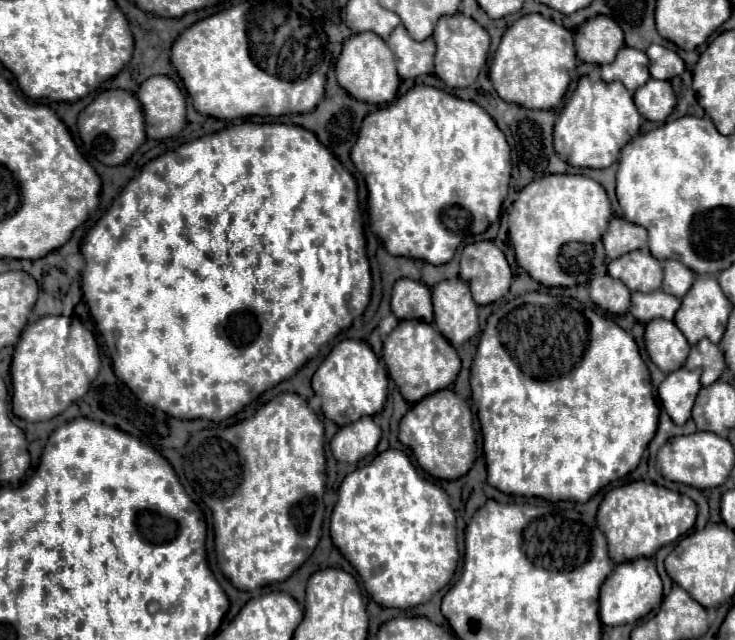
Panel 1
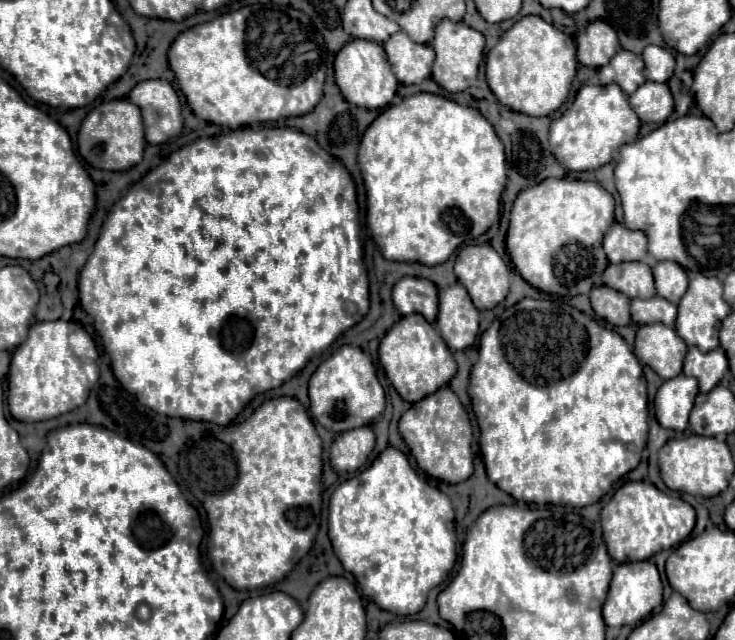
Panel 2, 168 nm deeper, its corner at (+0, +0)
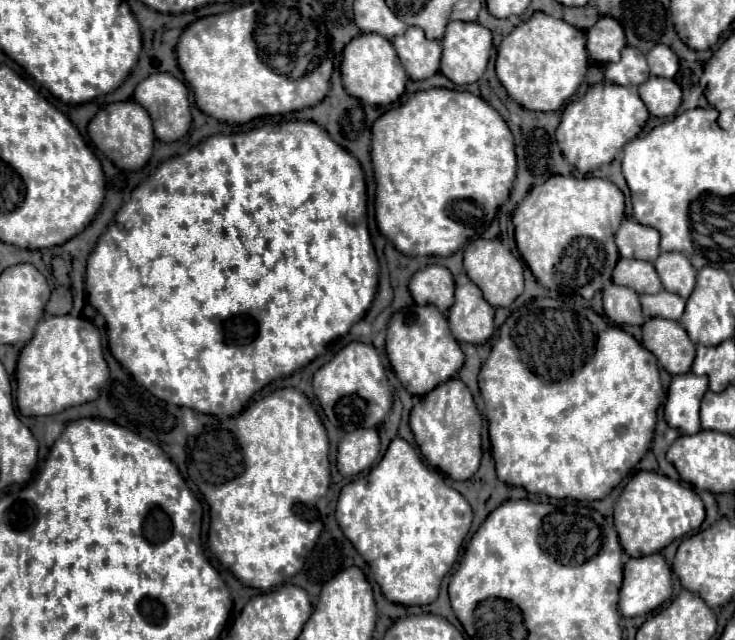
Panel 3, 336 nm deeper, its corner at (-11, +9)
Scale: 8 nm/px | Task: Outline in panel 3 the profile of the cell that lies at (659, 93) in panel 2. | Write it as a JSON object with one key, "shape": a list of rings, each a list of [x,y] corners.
{"shape":[[[649,77],[639,85],[639,97],[655,117],[671,117],[681,105],[681,87],[673,79]]]}

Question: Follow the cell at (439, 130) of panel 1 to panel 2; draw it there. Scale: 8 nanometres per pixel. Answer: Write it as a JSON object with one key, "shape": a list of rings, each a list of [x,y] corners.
{"shape":[[[420,92],[414,96],[404,98],[400,104],[392,104],[388,106],[364,132],[362,142],[360,142],[360,150],[358,150],[358,166],[360,172],[364,176],[364,186],[366,186],[366,202],[368,202],[368,228],[372,232],[372,238],[376,240],[376,244],[382,250],[382,256],[386,260],[396,260],[396,262],[420,262],[426,266],[436,266],[436,264],[444,264],[460,246],[464,246],[466,242],[478,238],[480,234],[484,234],[492,222],[500,216],[500,198],[506,186],[506,156],[504,156],[504,144],[500,142],[500,138],[496,136],[492,124],[476,110],[470,106],[462,106],[456,104],[454,100],[448,100],[440,94],[430,94],[430,92]]]}

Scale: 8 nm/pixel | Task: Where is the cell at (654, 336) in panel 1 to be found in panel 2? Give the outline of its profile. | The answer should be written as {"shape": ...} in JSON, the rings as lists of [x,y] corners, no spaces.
{"shape":[[[646,324],[640,326],[636,334],[634,352],[664,380],[674,378],[682,372],[682,362],[686,356],[686,344],[676,334],[672,326]]]}

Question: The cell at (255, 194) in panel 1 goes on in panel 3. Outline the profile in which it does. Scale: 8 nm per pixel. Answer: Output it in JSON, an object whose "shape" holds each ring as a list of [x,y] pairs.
{"shape":[[[283,121],[247,133],[213,135],[185,155],[167,159],[159,165],[155,175],[131,193],[131,199],[117,211],[115,221],[99,237],[95,251],[87,259],[86,296],[97,314],[103,316],[111,355],[127,369],[135,383],[155,393],[155,397],[165,403],[191,407],[193,411],[215,417],[239,415],[261,387],[309,365],[315,357],[325,353],[331,341],[343,337],[353,323],[365,317],[379,281],[379,263],[367,231],[365,186],[359,161],[313,121]]]}

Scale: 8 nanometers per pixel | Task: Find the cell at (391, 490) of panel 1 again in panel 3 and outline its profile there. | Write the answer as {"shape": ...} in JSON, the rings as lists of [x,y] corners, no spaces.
{"shape":[[[401,437],[391,441],[383,459],[367,475],[341,489],[335,515],[345,537],[369,563],[383,597],[399,605],[429,605],[437,599],[441,581],[457,561],[459,547],[469,533],[473,519],[467,499],[451,489],[441,473],[425,467],[415,449]]]}

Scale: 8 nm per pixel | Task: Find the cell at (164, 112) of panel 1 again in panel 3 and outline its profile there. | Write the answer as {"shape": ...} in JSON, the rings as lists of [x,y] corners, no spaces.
{"shape":[[[153,73],[147,79],[143,79],[137,87],[135,87],[135,95],[133,99],[143,105],[151,119],[153,119],[153,129],[155,129],[155,137],[163,143],[173,143],[177,139],[181,139],[191,125],[191,111],[189,111],[189,93],[187,87],[175,79],[171,73]]]}

